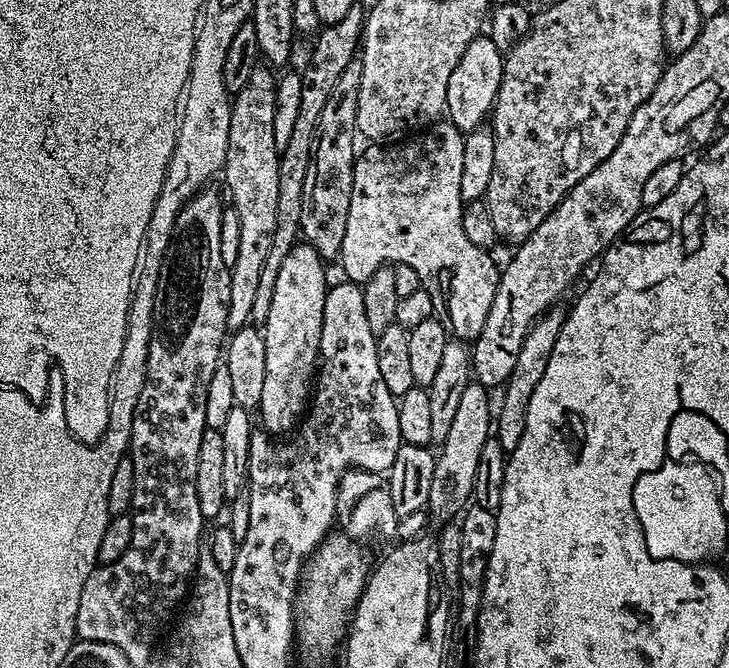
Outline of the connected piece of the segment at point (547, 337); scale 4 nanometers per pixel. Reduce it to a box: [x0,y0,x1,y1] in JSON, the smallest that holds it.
[494,302,566,453]

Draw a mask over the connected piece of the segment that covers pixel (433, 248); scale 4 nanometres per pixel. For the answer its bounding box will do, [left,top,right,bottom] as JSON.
[338,122,501,342]

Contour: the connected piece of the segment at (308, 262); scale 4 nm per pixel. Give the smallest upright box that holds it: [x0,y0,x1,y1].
[258,242,330,434]

